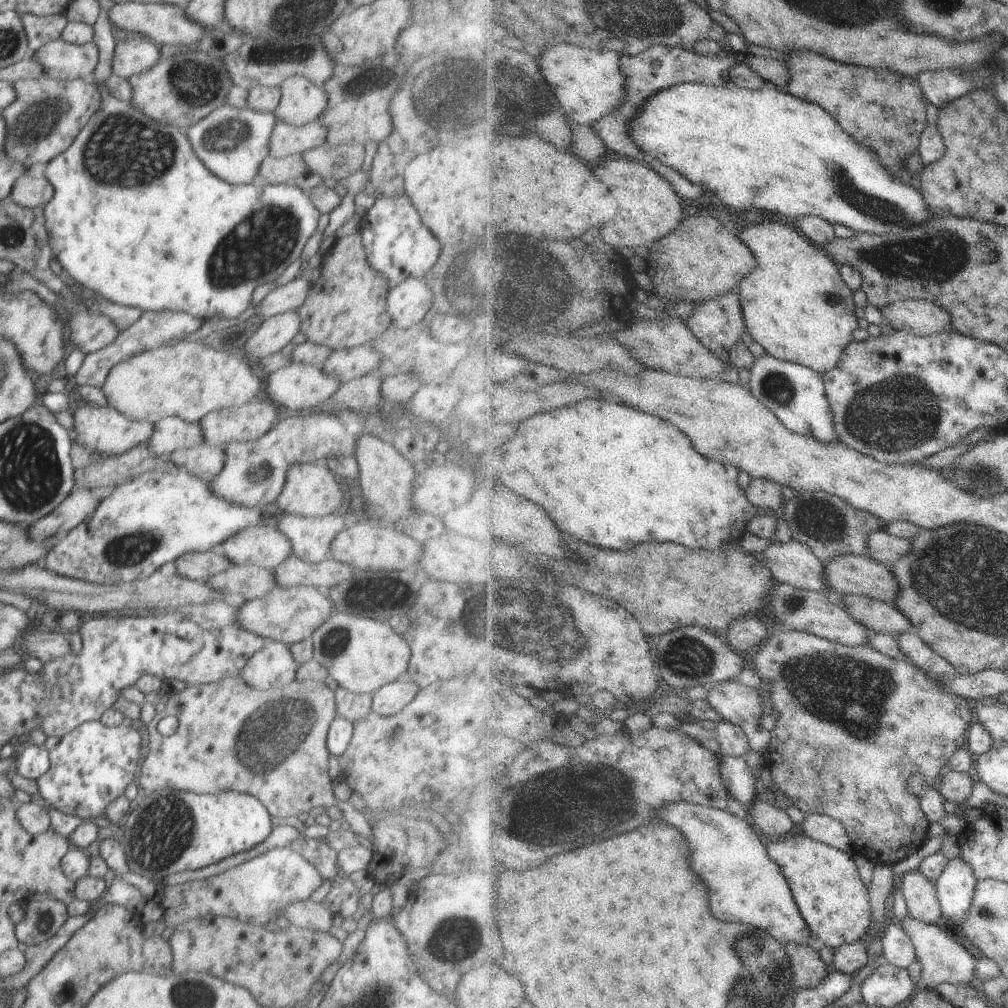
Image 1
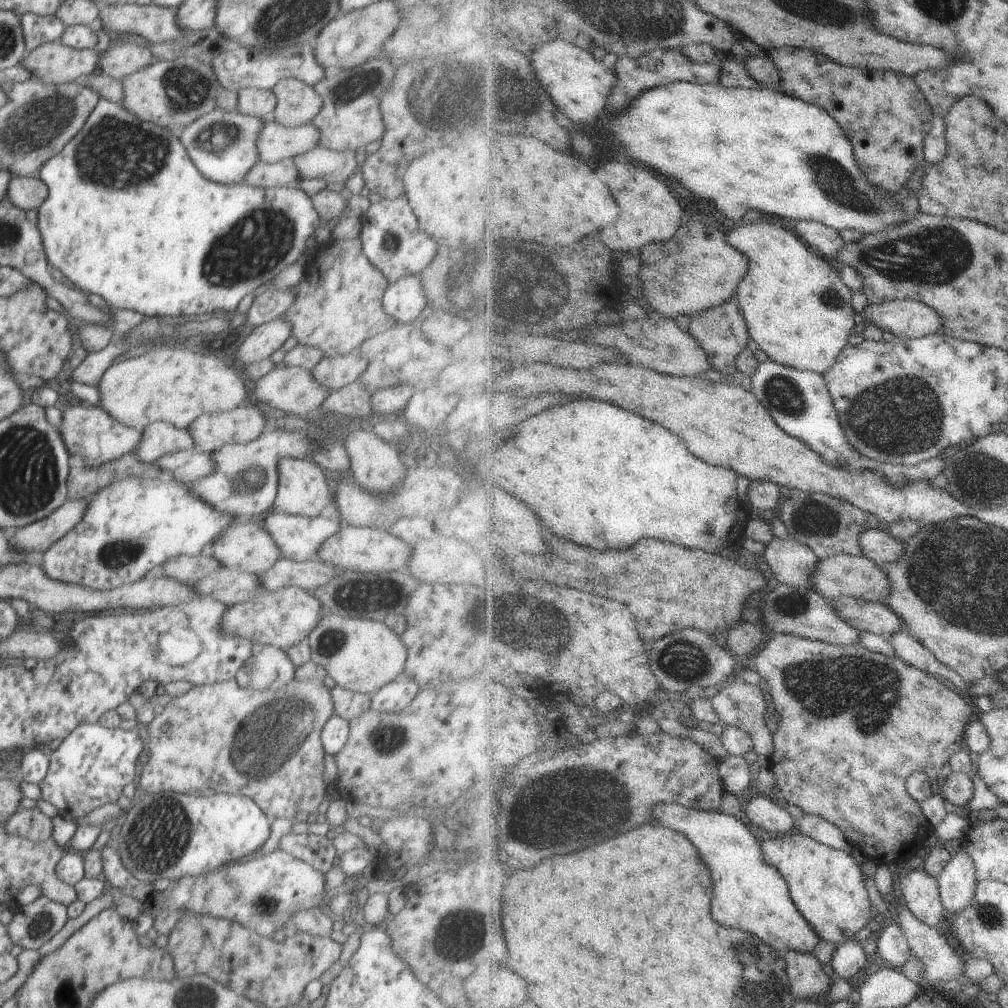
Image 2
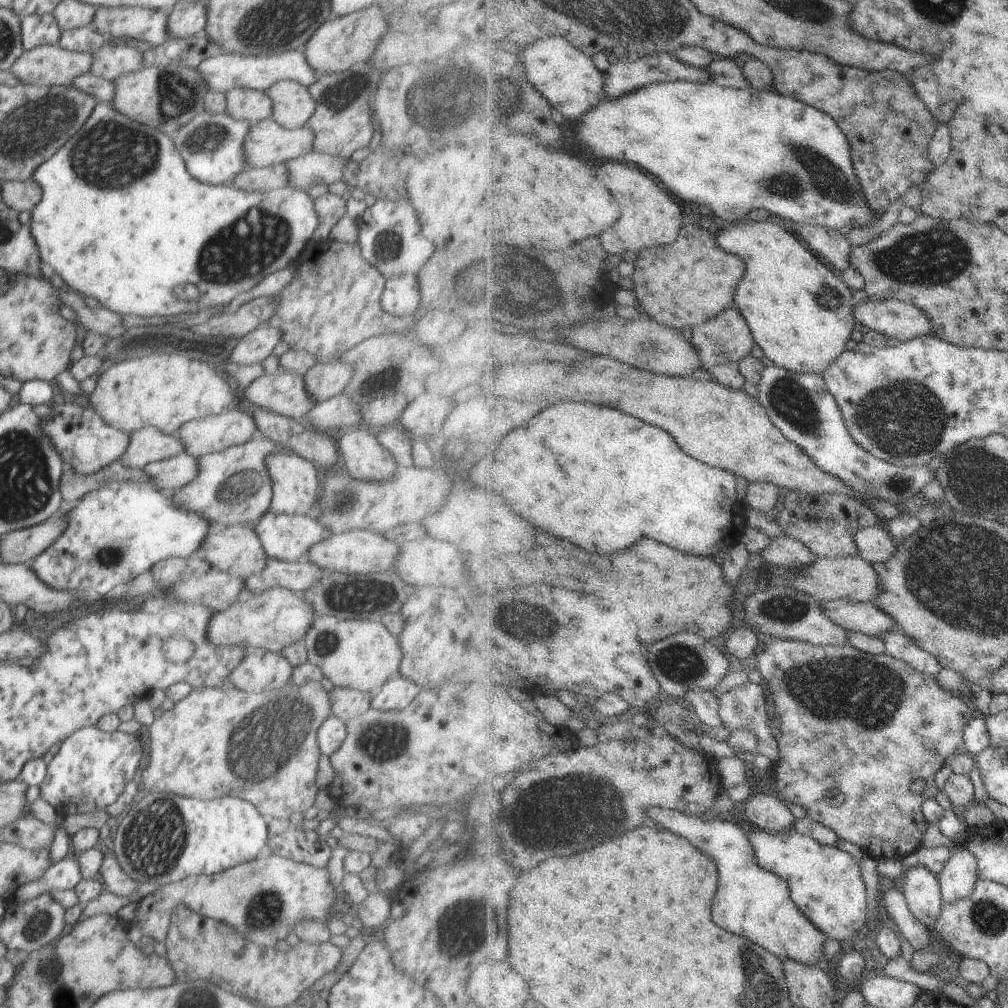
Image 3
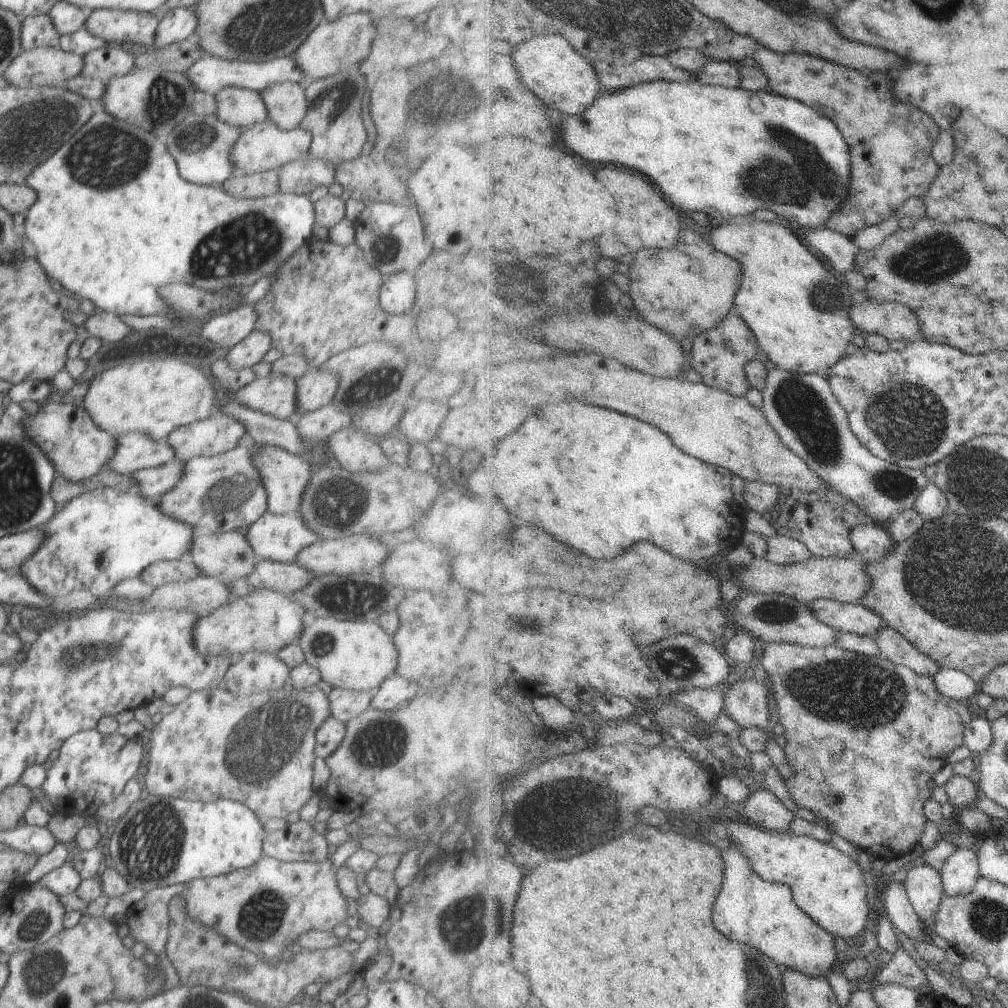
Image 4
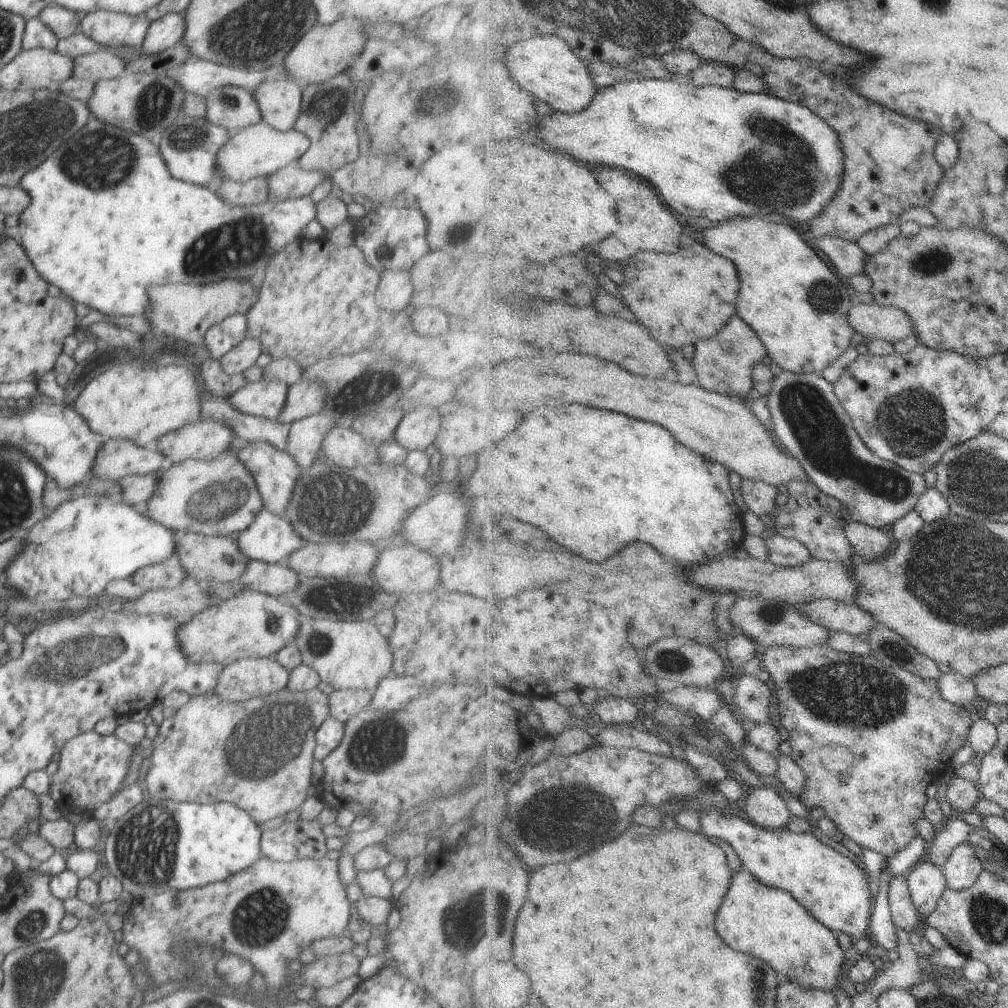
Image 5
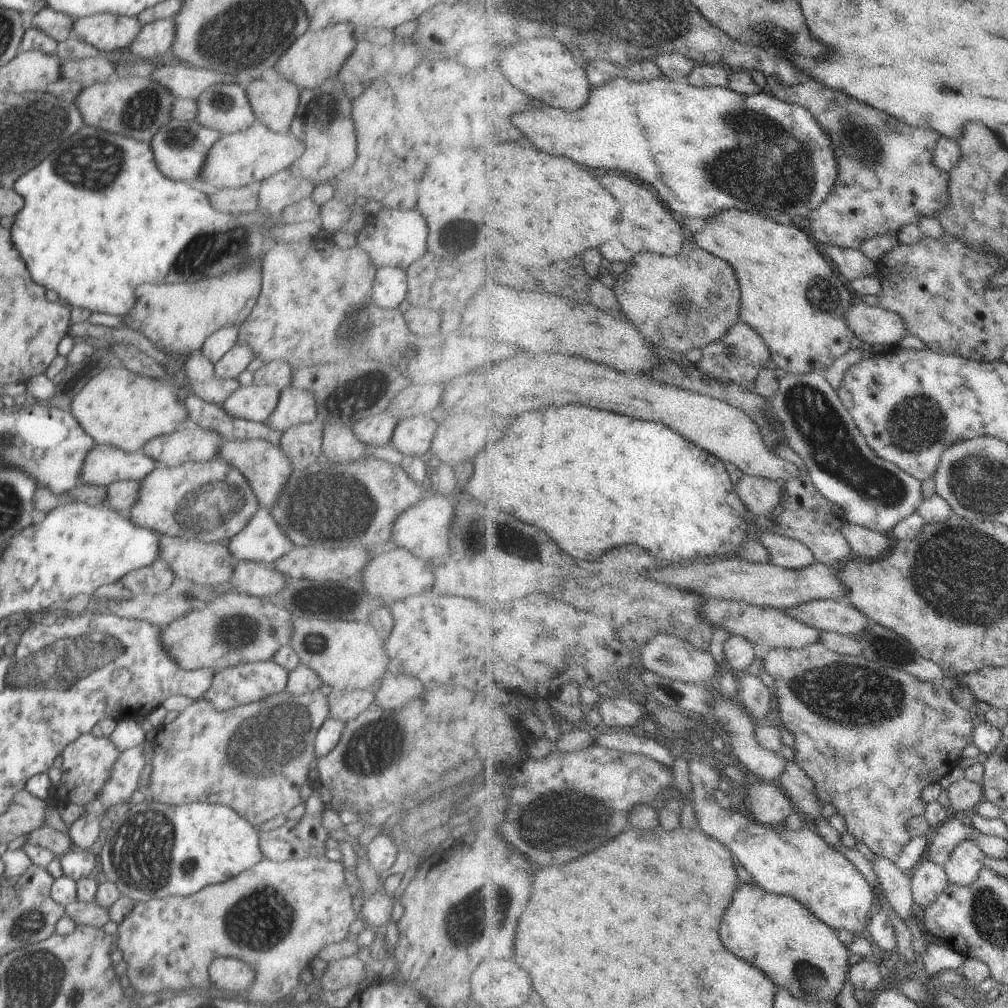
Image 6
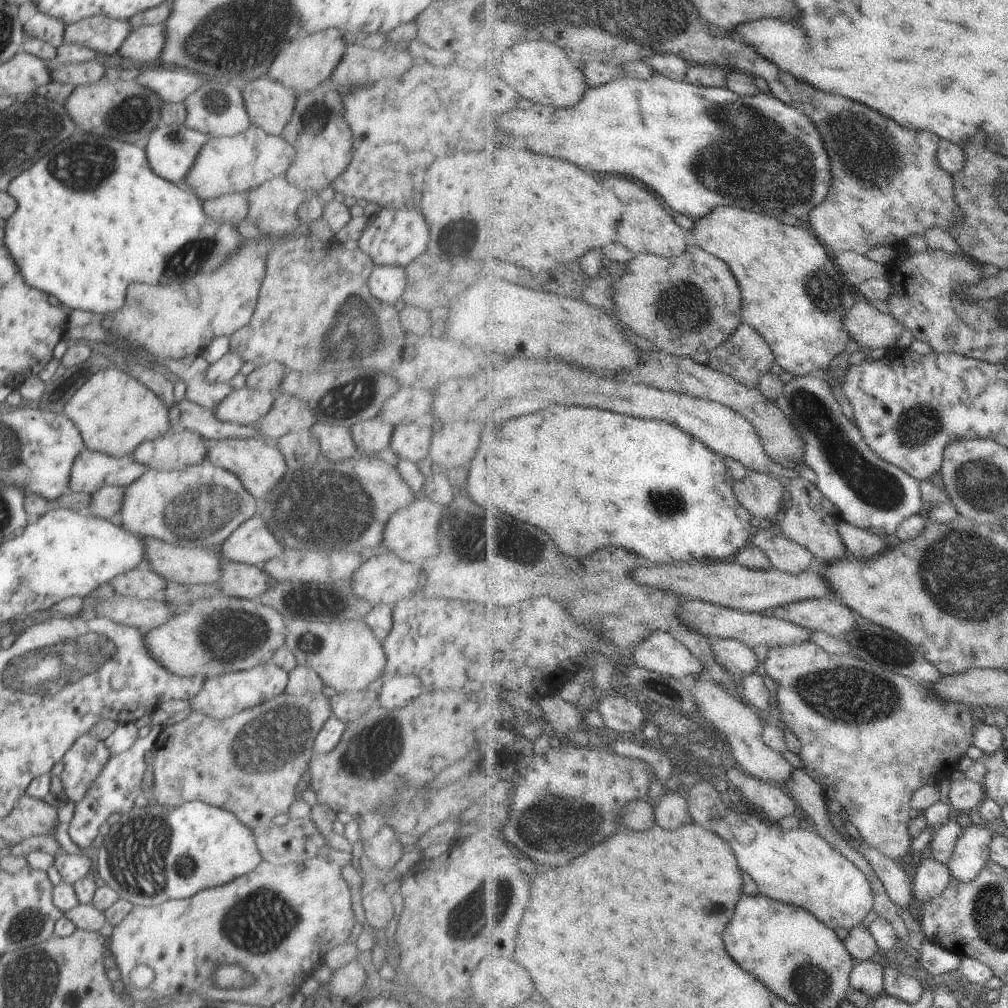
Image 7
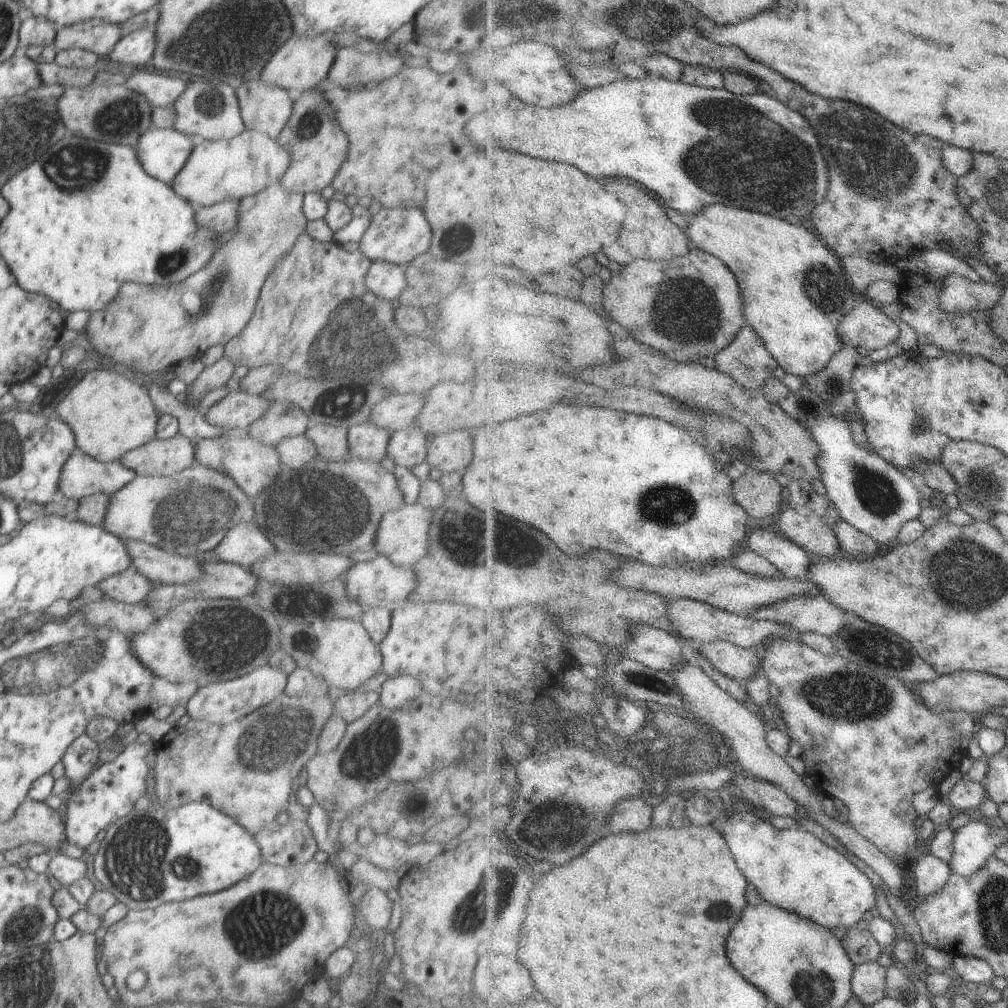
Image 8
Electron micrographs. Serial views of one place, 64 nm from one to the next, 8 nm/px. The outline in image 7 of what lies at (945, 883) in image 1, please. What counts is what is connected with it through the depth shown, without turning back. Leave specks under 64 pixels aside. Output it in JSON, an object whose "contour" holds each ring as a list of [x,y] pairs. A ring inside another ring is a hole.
{"contour":[[[970,824],[962,829],[956,841],[948,868],[952,877],[970,881],[990,861],[990,842],[996,832],[982,825]]]}

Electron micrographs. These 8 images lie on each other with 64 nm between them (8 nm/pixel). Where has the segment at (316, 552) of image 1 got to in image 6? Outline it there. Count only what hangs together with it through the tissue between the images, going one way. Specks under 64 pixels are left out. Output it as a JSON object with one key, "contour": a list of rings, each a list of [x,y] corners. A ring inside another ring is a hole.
{"contour":[[[258,508],[252,520],[227,542],[228,550],[238,561],[260,562],[270,565],[289,553],[295,546],[287,533],[276,524],[269,510]]]}

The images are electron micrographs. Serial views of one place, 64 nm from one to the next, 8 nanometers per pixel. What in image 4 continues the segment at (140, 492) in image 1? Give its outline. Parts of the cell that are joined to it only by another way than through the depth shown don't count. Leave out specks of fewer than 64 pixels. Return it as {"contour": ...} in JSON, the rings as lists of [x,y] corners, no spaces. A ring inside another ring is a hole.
{"contour":[[[99,480],[85,493],[64,504],[63,508],[45,523],[42,546],[20,566],[20,574],[26,574],[26,580],[34,586],[34,590],[48,598],[66,597],[74,590],[88,590],[98,598],[108,596],[108,592],[118,582],[140,577],[153,563],[188,555],[192,537],[196,533],[190,525],[162,513],[157,504],[158,502],[148,501],[135,487],[122,492],[114,487],[113,481]]]}

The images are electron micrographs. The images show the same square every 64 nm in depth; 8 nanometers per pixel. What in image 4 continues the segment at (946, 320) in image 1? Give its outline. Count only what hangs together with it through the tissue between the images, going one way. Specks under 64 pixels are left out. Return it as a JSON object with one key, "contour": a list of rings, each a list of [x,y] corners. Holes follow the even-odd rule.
{"contour":[[[869,298],[863,303],[856,303],[851,315],[858,330],[868,334],[912,342],[922,337],[918,314],[902,303],[876,303]]]}

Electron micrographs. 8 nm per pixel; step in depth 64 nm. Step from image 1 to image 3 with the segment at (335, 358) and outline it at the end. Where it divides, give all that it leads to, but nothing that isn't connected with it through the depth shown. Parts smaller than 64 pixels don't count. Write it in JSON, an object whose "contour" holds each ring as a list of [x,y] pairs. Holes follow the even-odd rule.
{"contour":[[[340,360],[316,363],[304,375],[306,390],[316,398],[316,402],[325,402],[339,393],[351,382],[354,375],[354,364],[346,364]]]}

